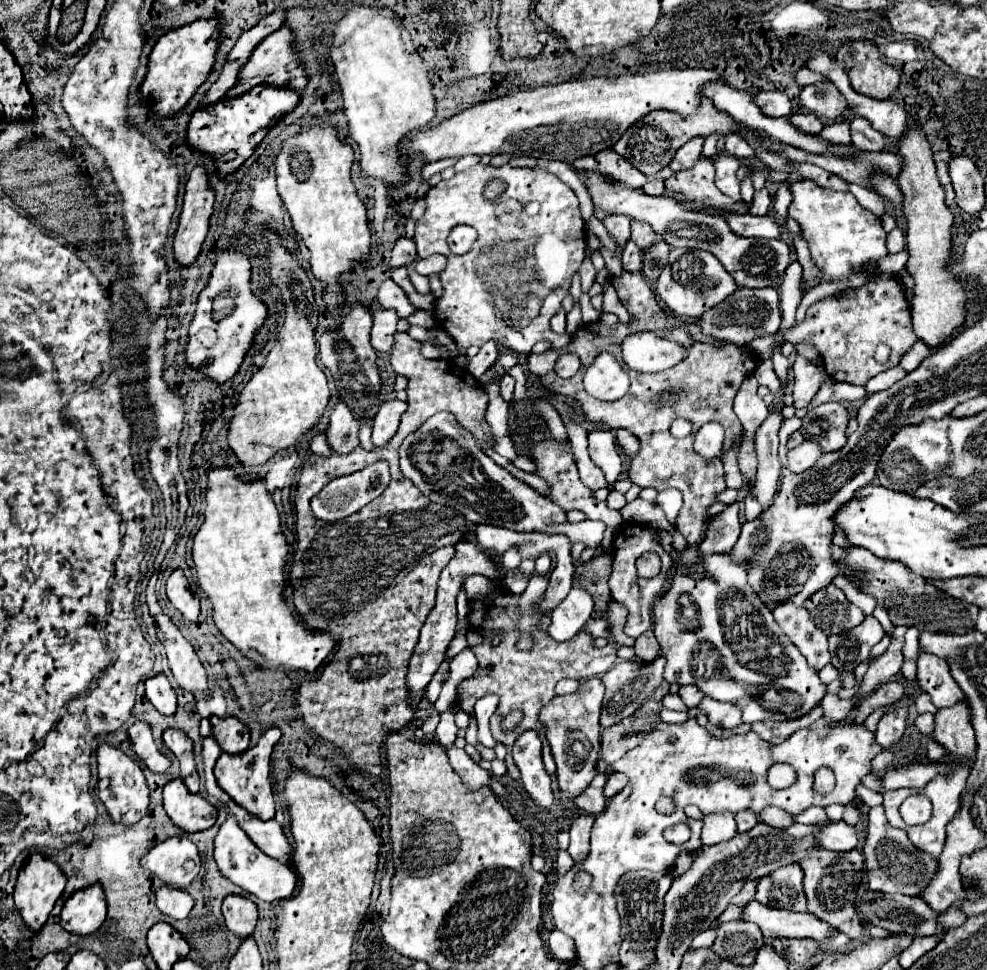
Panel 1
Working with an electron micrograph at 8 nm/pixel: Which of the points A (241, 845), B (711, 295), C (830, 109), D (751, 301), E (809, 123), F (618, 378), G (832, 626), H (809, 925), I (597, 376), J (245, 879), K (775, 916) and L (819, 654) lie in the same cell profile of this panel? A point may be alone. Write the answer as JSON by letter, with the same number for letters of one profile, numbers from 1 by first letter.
{"A":1,"B":2,"C":3,"D":4,"E":5,"F":6,"G":7,"H":8,"I":6,"J":1,"K":8,"L":9}

